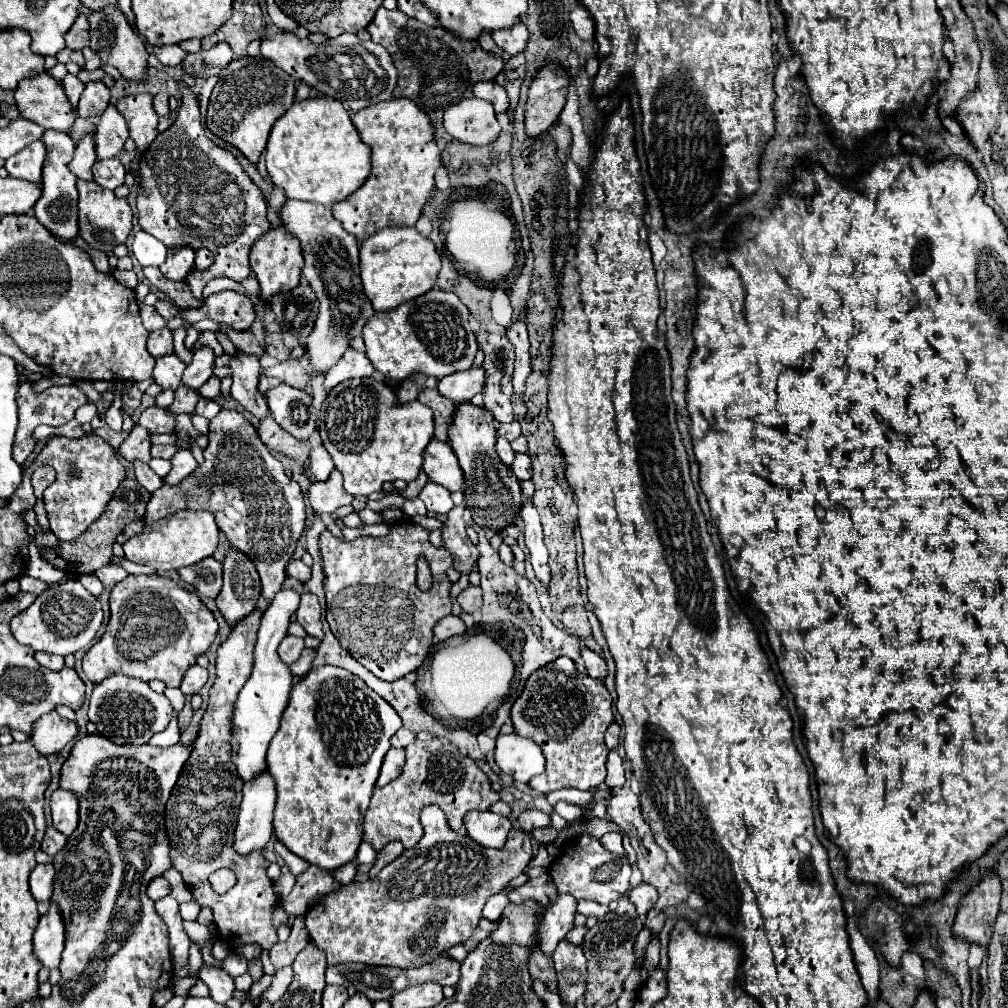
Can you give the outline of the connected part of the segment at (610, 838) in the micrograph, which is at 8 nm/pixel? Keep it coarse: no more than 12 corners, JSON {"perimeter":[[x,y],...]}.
{"perimeter":[[607,832],[601,844],[609,852],[623,854],[621,832]]}

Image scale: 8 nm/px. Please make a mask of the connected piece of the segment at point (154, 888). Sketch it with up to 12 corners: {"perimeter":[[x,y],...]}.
{"perimeter":[[163,876],[155,878],[147,888],[151,900],[171,894],[171,886]]}

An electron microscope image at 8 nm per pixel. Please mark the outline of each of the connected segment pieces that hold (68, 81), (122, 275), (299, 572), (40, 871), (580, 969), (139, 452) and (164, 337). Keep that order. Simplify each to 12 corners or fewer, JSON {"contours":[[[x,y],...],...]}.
{"contours":[[[67,74],[63,88],[71,106],[77,108],[85,84]],[[133,270],[119,271],[113,276],[121,284],[135,288],[137,275]],[[301,558],[287,564],[287,576],[307,582],[311,568]],[[37,864],[29,876],[37,902],[53,894],[53,864]],[[561,940],[553,954],[561,1000],[585,994],[587,960],[581,946]],[[135,426],[119,454],[129,462],[151,460],[151,434]],[[171,330],[149,332],[147,350],[155,358],[173,352]]]}

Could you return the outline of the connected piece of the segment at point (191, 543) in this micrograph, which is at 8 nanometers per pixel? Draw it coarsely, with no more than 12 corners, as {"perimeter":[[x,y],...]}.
{"perimeter":[[181,510],[123,544],[125,558],[157,572],[211,556],[209,512]]}

